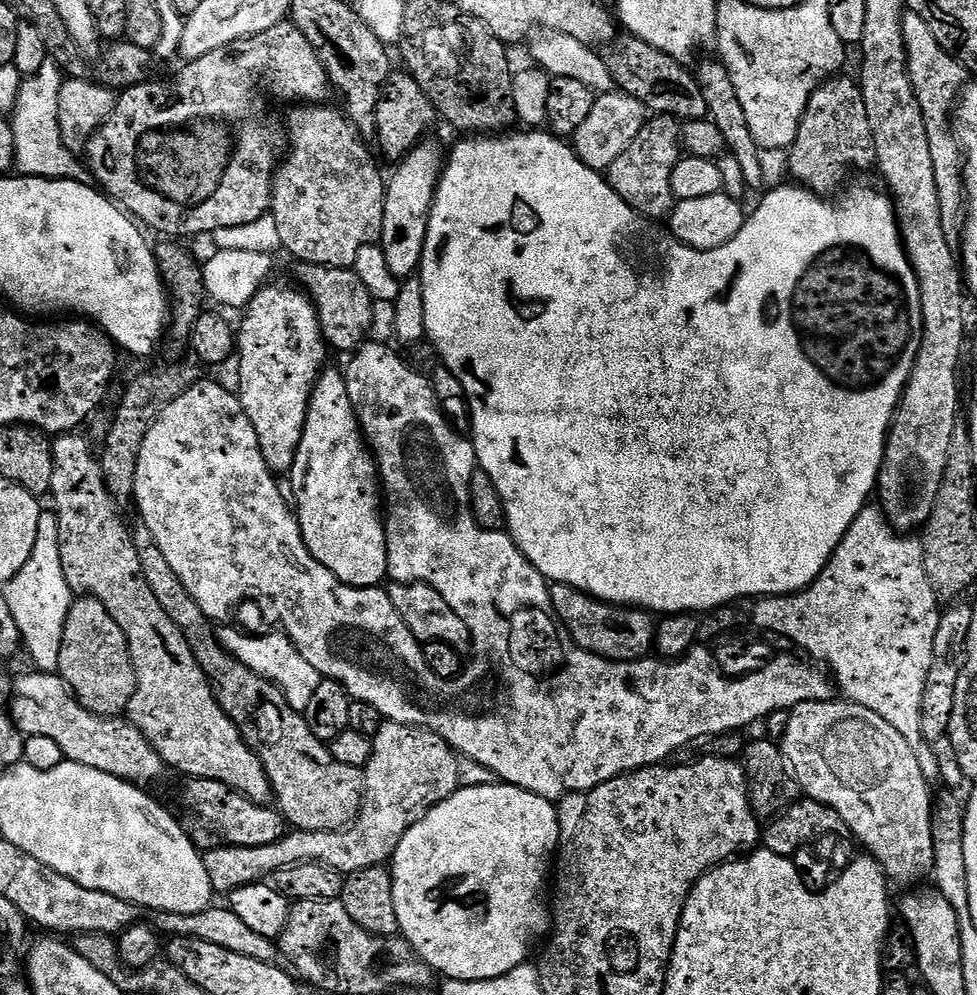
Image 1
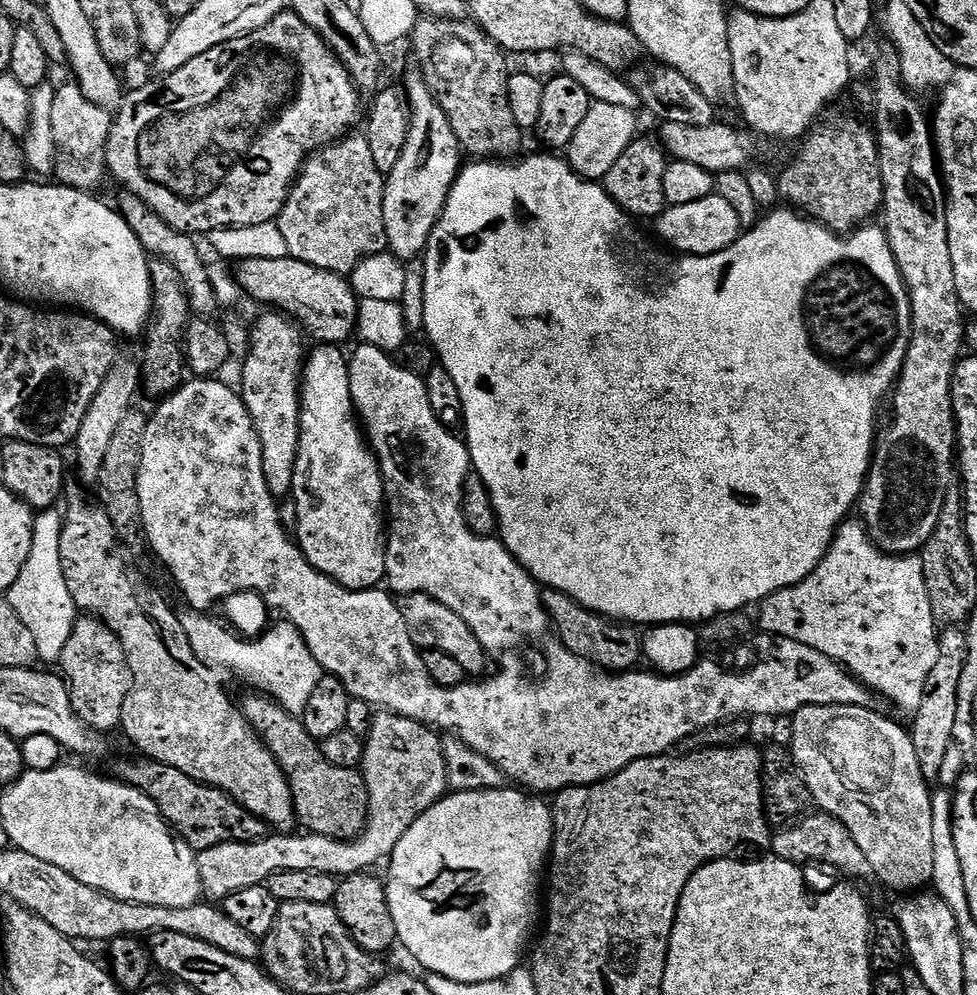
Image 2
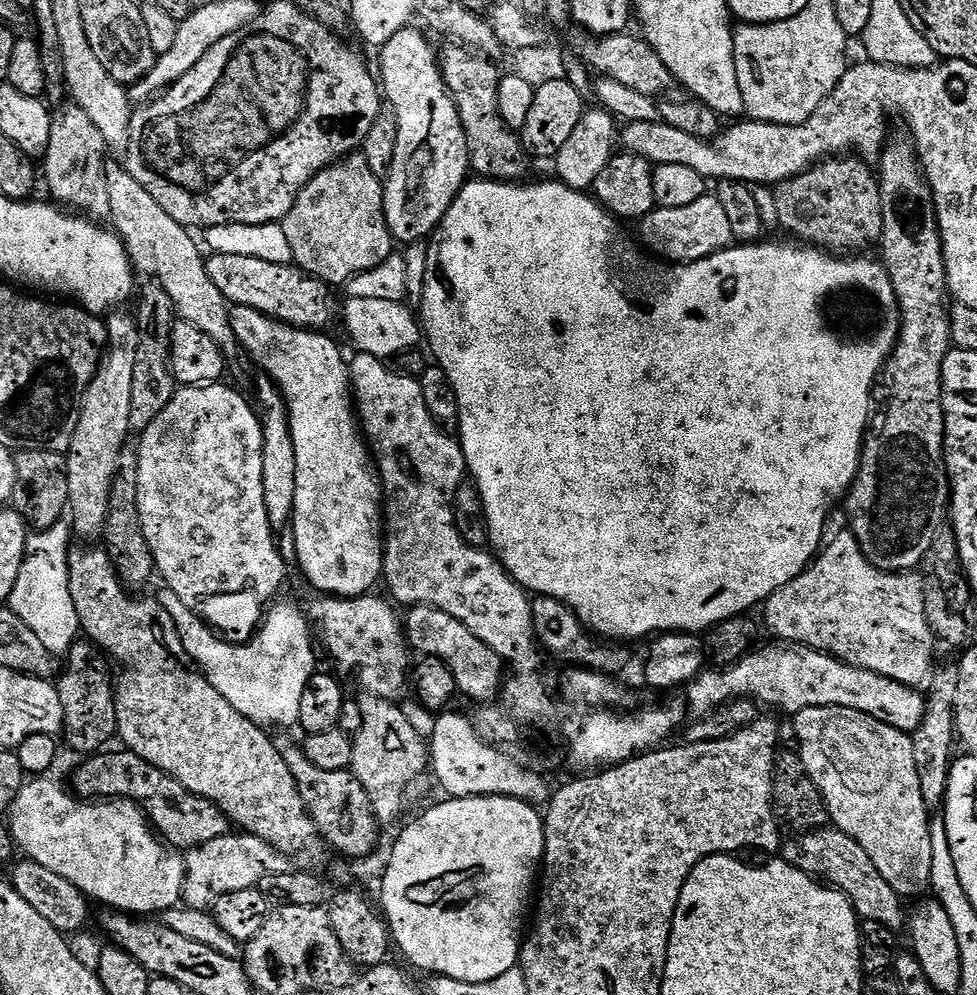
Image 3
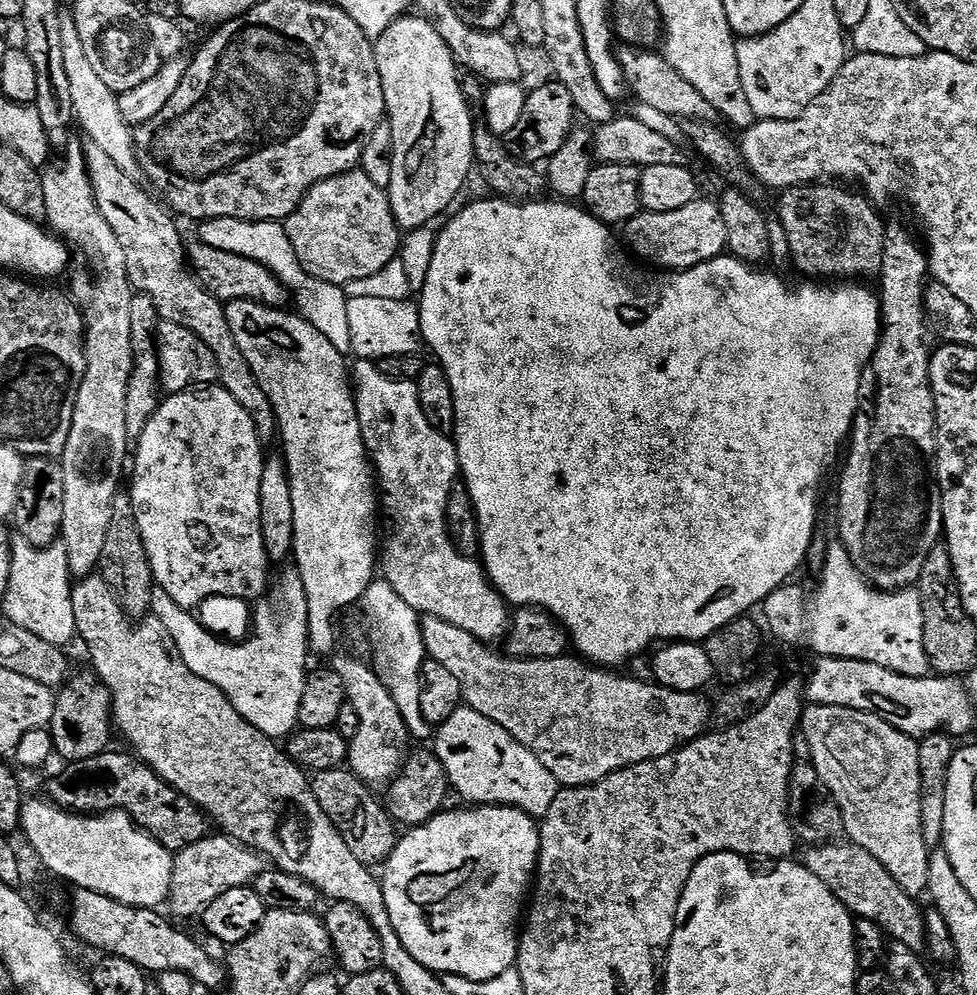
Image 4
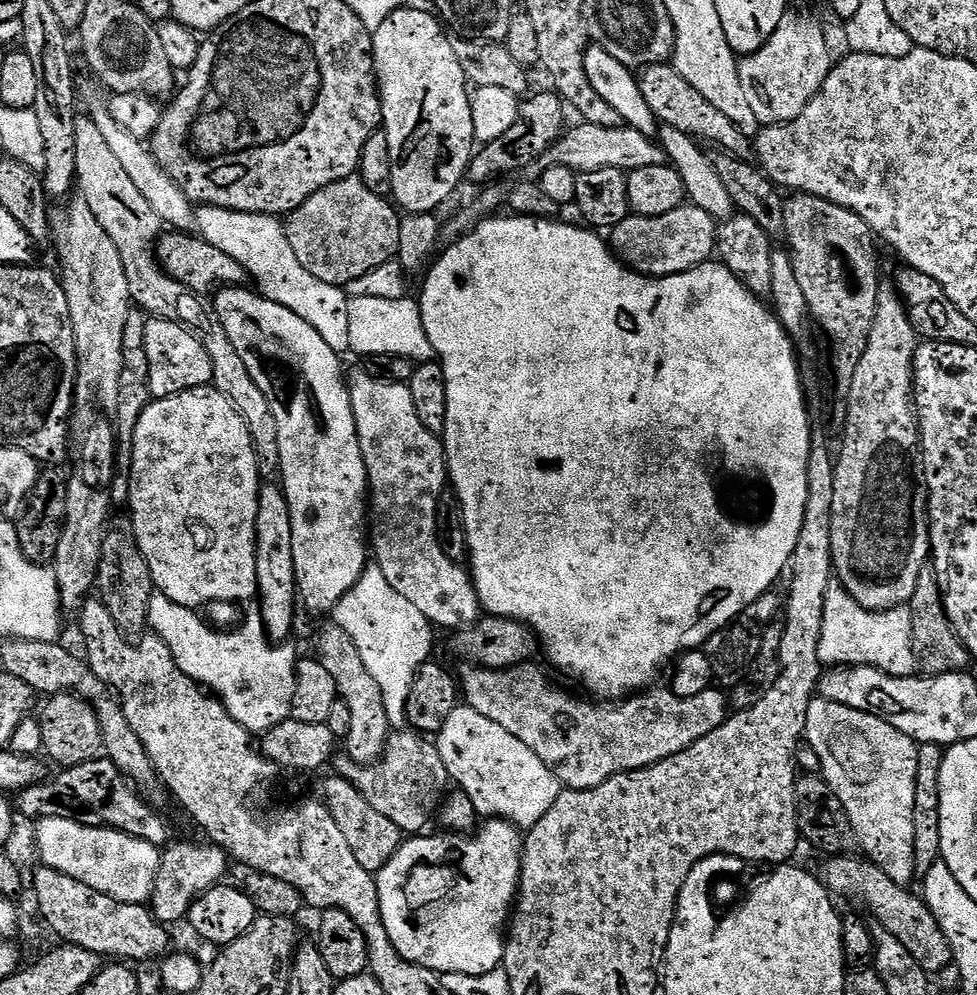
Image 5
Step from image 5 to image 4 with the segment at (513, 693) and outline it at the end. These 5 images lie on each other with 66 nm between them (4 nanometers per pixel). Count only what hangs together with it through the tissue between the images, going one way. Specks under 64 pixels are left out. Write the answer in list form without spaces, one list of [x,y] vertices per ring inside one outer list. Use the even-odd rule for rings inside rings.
[[[424,616],[420,622],[420,629],[427,659],[442,662],[442,666],[446,666],[446,670],[450,670],[450,674],[454,674],[454,678],[458,678],[458,686],[462,686],[463,703],[484,715],[491,722],[502,726],[503,730],[508,731],[526,750],[530,750],[538,758],[538,762],[542,762],[542,766],[546,766],[546,770],[550,770],[550,774],[554,774],[557,782],[565,788],[581,788],[587,784],[597,784],[599,780],[604,780],[618,770],[638,766],[642,762],[650,762],[654,758],[662,758],[666,754],[676,752],[690,741],[705,735],[710,728],[708,723],[712,724],[714,720],[713,705],[710,702],[708,705],[707,695],[699,692],[675,692],[669,688],[663,688],[661,684],[649,682],[647,679],[644,681],[635,680],[632,676],[619,676],[621,674],[619,671],[597,666],[572,654],[565,654],[558,658],[542,658],[541,660],[517,660],[507,654],[499,656],[498,653],[488,649],[491,647],[485,641],[466,630],[459,629],[458,626],[451,625],[448,621],[443,621],[442,618]]]

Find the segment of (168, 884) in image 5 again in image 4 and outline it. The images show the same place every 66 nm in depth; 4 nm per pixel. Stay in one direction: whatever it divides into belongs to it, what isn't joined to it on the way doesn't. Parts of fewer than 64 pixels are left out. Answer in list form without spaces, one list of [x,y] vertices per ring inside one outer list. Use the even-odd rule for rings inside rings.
[[[209,834],[202,842],[194,842],[194,846],[186,846],[186,850],[175,853],[167,907],[172,907],[173,917],[181,916],[184,920],[191,916],[203,917],[206,906],[210,906],[218,894],[251,885],[265,871],[264,857],[253,848],[247,848],[223,834]]]

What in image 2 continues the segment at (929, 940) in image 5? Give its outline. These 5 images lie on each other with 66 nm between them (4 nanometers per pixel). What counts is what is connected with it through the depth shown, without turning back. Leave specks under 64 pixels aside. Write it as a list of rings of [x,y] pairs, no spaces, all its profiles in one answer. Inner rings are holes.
[[[816,810],[797,819],[793,824],[796,824],[793,828],[784,828],[773,835],[770,849],[772,848],[771,855],[775,859],[790,860],[797,866],[803,865],[803,860],[813,860],[816,864],[825,860],[826,863],[833,864],[844,875],[841,877],[851,878],[853,881],[869,879],[872,876],[872,867],[866,854],[858,850],[850,830],[846,830],[846,826],[842,826],[840,820],[835,820],[827,812]],[[848,876],[853,876],[853,878]]]

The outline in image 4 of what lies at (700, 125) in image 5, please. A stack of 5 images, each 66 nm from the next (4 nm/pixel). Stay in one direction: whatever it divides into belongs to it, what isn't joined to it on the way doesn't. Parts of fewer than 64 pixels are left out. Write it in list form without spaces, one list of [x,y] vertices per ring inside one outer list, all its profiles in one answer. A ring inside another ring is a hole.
[[[631,46],[621,49],[618,52],[620,65],[631,95],[636,95],[635,99],[639,103],[655,106],[661,114],[670,114],[681,122],[717,119],[714,106],[710,106],[710,102],[706,102],[706,98],[702,98],[702,94],[698,94],[698,90],[694,90],[694,86],[690,86],[690,82],[686,82],[686,78],[682,78],[682,74],[678,74],[678,70],[674,70],[674,66],[670,66],[668,59],[659,51],[641,50]]]

